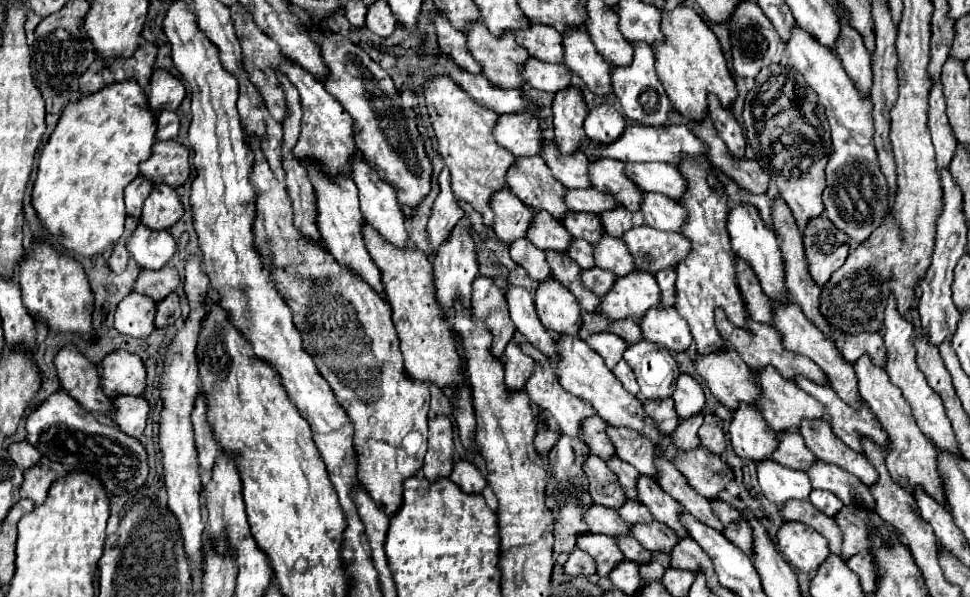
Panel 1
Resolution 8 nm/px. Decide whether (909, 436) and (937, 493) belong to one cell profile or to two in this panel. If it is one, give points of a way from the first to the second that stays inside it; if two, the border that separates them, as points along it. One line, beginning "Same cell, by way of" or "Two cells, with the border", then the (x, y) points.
Same cell, by way of (926, 470)

